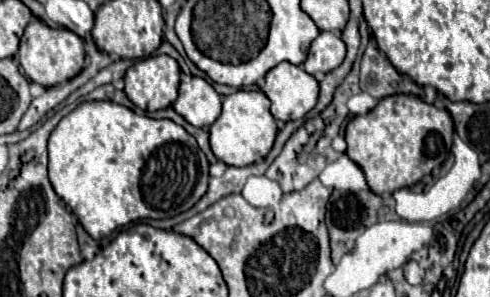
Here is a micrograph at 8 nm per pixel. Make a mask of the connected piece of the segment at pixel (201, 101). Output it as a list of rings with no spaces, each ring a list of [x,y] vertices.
[[[193,77],[187,83],[181,83],[179,97],[173,103],[173,109],[189,121],[193,127],[209,127],[221,113],[221,95],[213,85],[201,77]]]

